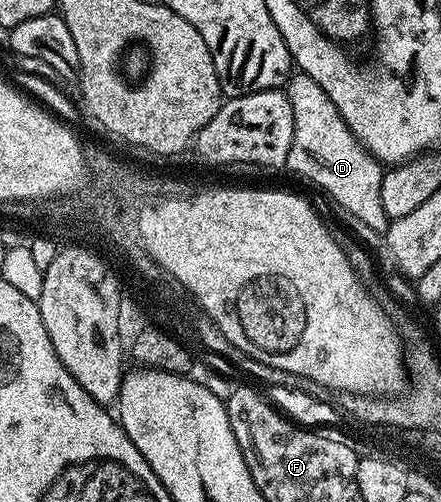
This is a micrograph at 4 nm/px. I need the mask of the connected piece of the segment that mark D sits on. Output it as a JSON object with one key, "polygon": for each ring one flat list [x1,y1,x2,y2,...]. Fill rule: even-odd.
{"polygon":[[300,71,294,72,287,82,287,92,293,116,291,151,285,160,287,169,330,193,334,203,342,205,346,214,355,215,373,231,384,234,390,219,383,211,383,199,379,199,382,162,357,142,335,103,327,99,327,91,323,91,315,79]]}

